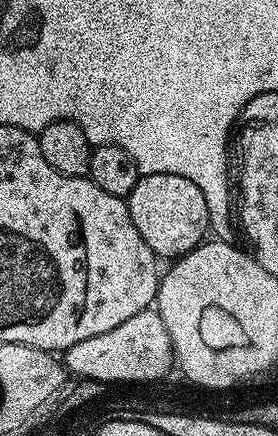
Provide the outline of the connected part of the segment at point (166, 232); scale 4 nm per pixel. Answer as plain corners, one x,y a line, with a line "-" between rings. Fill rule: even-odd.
173,173
140,175
126,201
129,217
133,217
133,225
137,225
137,233
145,237
145,245
149,245
160,260
174,261
181,255
189,254
204,242
206,235
203,234
208,234
211,226
205,193
201,193
189,177
177,177

